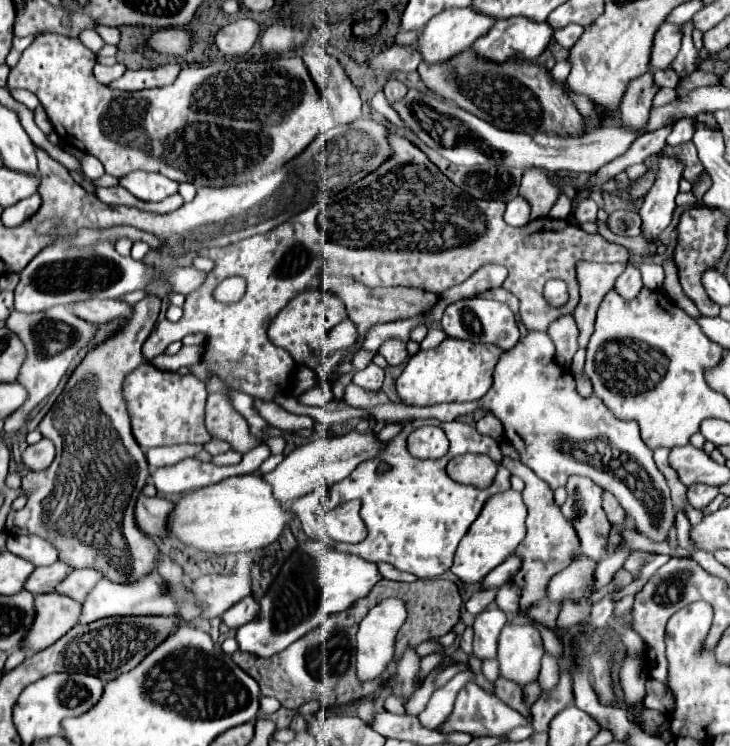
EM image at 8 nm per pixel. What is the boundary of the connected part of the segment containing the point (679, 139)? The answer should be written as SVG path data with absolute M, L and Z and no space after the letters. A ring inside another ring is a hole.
M684 118L675 123L672 132L667 137L666 144L677 146L692 140L694 134L694 119Z

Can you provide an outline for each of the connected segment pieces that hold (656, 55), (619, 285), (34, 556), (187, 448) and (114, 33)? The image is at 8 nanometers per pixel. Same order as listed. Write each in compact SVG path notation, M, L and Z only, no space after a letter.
M664 22L656 30L654 44L652 44L652 58L650 58L650 72L656 72L660 68L668 68L670 62L676 58L682 42L682 30Z
M628 266L628 268L620 274L620 278L616 280L614 290L620 292L626 300L632 300L632 298L640 292L640 286L644 286L644 284L642 284L642 278L640 278L640 270L638 270L636 266Z
M8 538L6 548L8 548L8 552L32 562L36 568L50 566L58 560L56 548L52 548L52 544L48 544L46 540L40 540L40 538L34 538L34 540L30 540L30 538Z
M178 444L178 446L160 446L160 448L152 448L148 450L146 458L150 468L162 468L162 466L170 466L180 462L182 458L188 456L196 456L198 448L194 444Z
M96 26L96 32L100 34L100 38L106 42L106 44L116 44L120 40L120 32L112 26Z

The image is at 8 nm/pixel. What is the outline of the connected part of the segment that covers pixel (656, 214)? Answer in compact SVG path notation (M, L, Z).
M662 156L658 164L658 174L648 190L648 196L644 196L644 202L640 206L642 216L642 232L648 236L658 236L672 220L672 212L676 208L676 194L678 194L678 182L682 180L684 164L676 156Z

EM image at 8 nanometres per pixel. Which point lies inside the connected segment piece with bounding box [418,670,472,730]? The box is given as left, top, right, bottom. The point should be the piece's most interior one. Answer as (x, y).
(439, 708)

